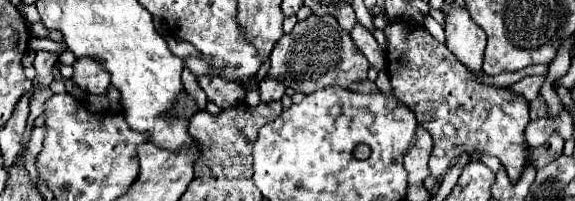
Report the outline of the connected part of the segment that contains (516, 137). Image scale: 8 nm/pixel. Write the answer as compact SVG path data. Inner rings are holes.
M395 20L395 22L387 24L383 32L387 38L385 56L387 56L387 72L391 78L393 94L397 100L407 104L415 112L417 122L433 138L433 154L429 160L431 176L439 178L441 174L445 174L445 170L449 168L453 158L459 158L461 154L467 154L471 158L477 152L477 154L485 154L485 156L497 156L501 160L501 164L505 166L509 178L513 182L517 182L521 178L523 170L527 168L527 164L533 162L531 148L523 136L523 132L531 120L529 102L521 94L515 94L509 88L491 86L491 84L481 82L483 72L471 74L467 70L467 66L463 66L455 58L455 54L451 54L451 50L447 50L445 44L437 42L421 24L417 24L413 20Z

